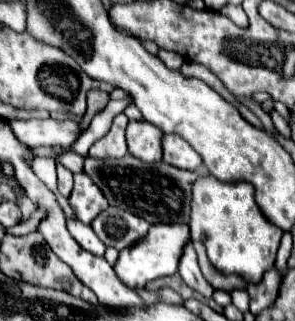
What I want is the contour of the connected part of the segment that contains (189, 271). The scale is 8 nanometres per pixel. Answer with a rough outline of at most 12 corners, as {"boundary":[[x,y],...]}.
{"boundary":[[191,242],[183,248],[179,274],[205,298],[213,296],[199,270]]}

